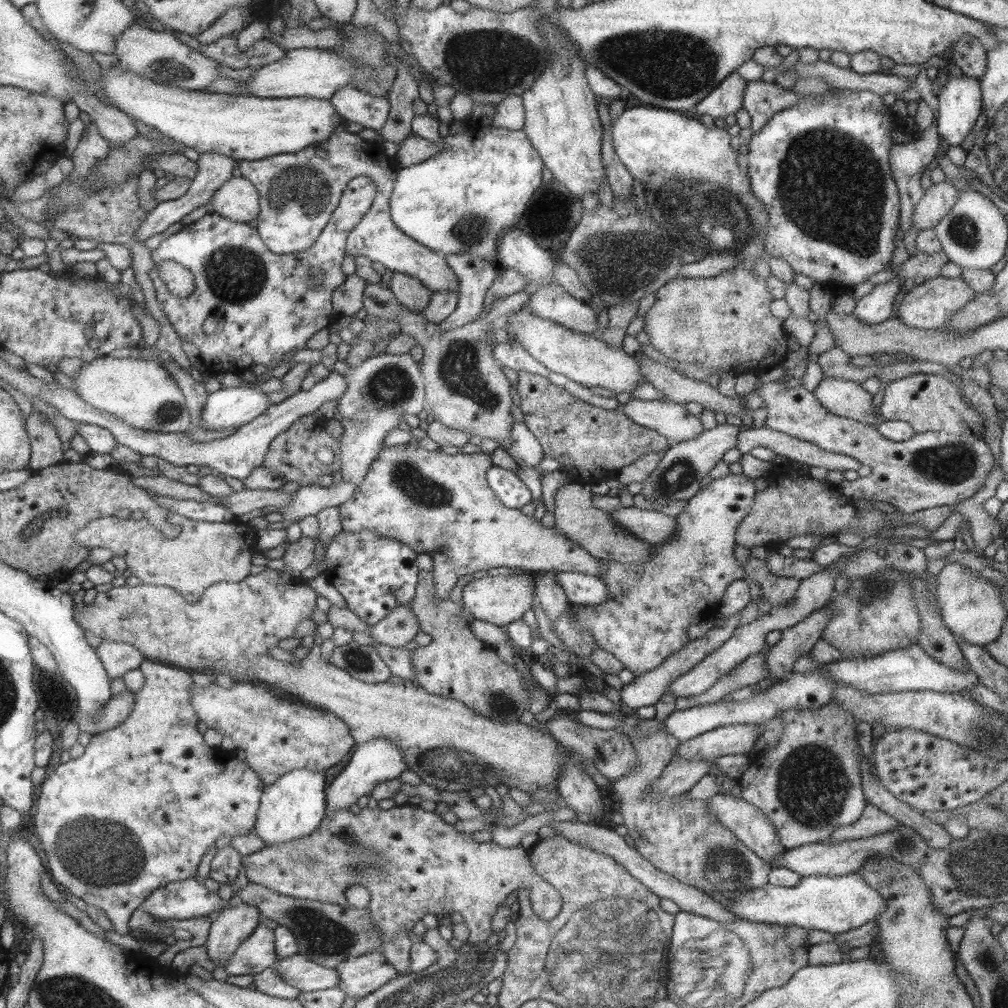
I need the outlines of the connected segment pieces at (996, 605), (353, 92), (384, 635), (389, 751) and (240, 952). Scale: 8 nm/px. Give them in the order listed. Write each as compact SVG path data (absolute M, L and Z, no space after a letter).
M961 564L943 566L936 576L935 594L941 620L956 640L964 640L973 646L983 647L1001 632L1001 625L1007 616L1003 602L994 587L983 578Z
M356 88L335 90L328 102L338 117L346 123L356 123L361 128L381 131L389 114L387 97L371 96Z
M411 601L405 605L399 605L389 612L381 621L370 625L368 636L372 642L401 648L418 633L417 621L411 613Z
M384 736L357 744L352 752L352 758L349 758L347 765L326 788L326 813L333 813L333 810L337 809L348 810L351 804L356 804L359 796L369 796L376 784L387 779L398 778L398 774L405 769L401 751L385 740Z
M261 920L222 967L228 975L253 975L273 966L277 958L274 932Z

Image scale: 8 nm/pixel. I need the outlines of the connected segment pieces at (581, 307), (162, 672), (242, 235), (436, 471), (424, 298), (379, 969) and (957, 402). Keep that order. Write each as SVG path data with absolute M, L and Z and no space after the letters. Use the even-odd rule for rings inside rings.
M545 285L530 294L529 310L575 332L594 335L599 321L587 302L571 297L561 285Z
M143 660L138 668L143 674L145 684L133 693L133 708L127 718L112 729L92 735L80 757L58 765L44 777L42 784L37 786L39 793L35 800L35 812L29 817L32 820L33 832L43 848L48 873L53 882L61 890L65 889L69 894L83 900L88 906L101 909L111 921L114 931L122 935L129 935L127 923L130 914L141 908L142 902L153 890L173 881L191 878L196 874L197 864L201 862L203 854L219 836L227 834L234 837L252 830L264 787L258 774L255 774L246 761L236 761L231 754L222 754L216 747L208 746L203 741L202 734L197 731L197 715L190 703L190 692L194 686L190 670L178 669L177 666L170 668L157 660Z
M359 175L351 178L351 180L347 182L347 186L343 190L341 198L339 198L339 204L337 204L337 207L335 207L335 210L333 210L331 216L327 219L325 226L323 226L323 228L319 231L316 240L313 241L313 244L310 244L307 248L297 252L275 254L263 244L263 241L259 238L256 228L249 227L249 225L247 225L245 222L233 222L232 220L227 220L226 218L211 212L205 213L203 216L201 216L201 218L191 223L182 225L180 230L171 234L170 236L167 236L158 244L157 247L155 247L155 249L150 251L150 257L152 258L154 265L161 264L164 260L173 260L177 262L177 264L181 264L181 266L187 268L187 270L189 270L189 272L191 272L193 275L194 285L191 294L188 294L185 296L185 298L181 298L171 294L169 290L167 290L165 283L159 276L159 271L155 267L153 267L151 270L148 270L148 275L152 280L152 285L155 291L156 301L161 305L161 310L165 313L166 320L169 321L169 325L173 327L180 341L191 342L191 344L197 348L199 358L201 358L201 362L207 366L206 371L208 371L209 374L216 374L220 372L231 372L238 374L244 369L251 368L253 365L257 364L261 364L266 368L266 370L269 370L277 366L277 362L281 360L283 354L289 352L290 350L295 352L296 350L305 347L305 341L309 340L309 338L311 338L311 336L313 336L317 330L321 330L321 328L325 327L329 328L337 321L337 317L333 312L333 307L331 304L331 295L337 286L343 284L343 281L346 277L343 275L343 273L341 273L340 269L343 256L347 255L345 252L346 238L348 232L354 229L354 226L357 224L357 222L359 222L366 211L370 209L375 194L375 184L369 180L368 176ZM310 270L318 270L318 272L322 274L320 276L320 285L317 285L316 287L310 287L310 284L308 283L308 272L310 272ZM207 316L215 316L215 318L218 320L217 326L215 326L215 332L211 336L205 335L203 330L201 330L203 320L205 320Z
M405 444L403 448L394 448L392 446L384 445L382 449L378 450L376 459L369 465L363 480L355 486L354 493L338 507L338 513L340 516L340 524L342 530L345 532L357 532L361 529L371 529L371 531L377 532L377 535L381 537L387 537L393 539L413 550L413 553L419 555L420 553L431 557L433 561L433 568L431 568L431 576L433 576L433 595L435 599L439 601L446 600L451 593L451 589L455 587L457 579L463 575L471 575L477 571L489 571L491 568L499 568L499 566L505 566L506 568L513 568L520 572L541 571L549 572L579 572L581 574L589 574L593 576L601 576L601 563L599 560L590 556L585 550L581 549L577 543L566 538L557 528L543 527L540 521L534 521L532 517L523 515L519 508L511 509L505 508L501 501L495 496L495 493L487 486L486 470L492 465L490 455L481 452L478 453L457 453L455 455L449 455L443 453L443 451L429 451L418 446Z
M392 271L387 287L403 306L415 313L420 312L432 295L432 290L423 285L418 278L402 272Z
M377 949L345 958L334 969L338 976L336 988L356 999L371 994L399 975Z
M915 373L913 375L888 382L883 389L881 404L879 405L880 417L886 420L904 420L911 425L913 432L925 431L946 432L947 434L957 434L961 436L983 436L985 428L983 418L976 410L968 406L958 394L958 388L941 374Z

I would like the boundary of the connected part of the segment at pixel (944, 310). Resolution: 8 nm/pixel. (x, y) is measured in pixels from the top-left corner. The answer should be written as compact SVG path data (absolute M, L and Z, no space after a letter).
M933 277L918 280L917 285L903 295L897 308L899 322L909 328L917 329L945 329L960 306L973 298L973 289L961 278Z

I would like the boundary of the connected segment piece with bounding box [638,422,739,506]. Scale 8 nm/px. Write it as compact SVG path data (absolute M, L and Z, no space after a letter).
M723 422L714 428L703 429L689 440L669 445L657 466L640 482L641 489L638 493L656 506L669 504L672 500L691 498L700 489L701 478L721 460L723 453L729 448L735 448L738 431L739 428Z

